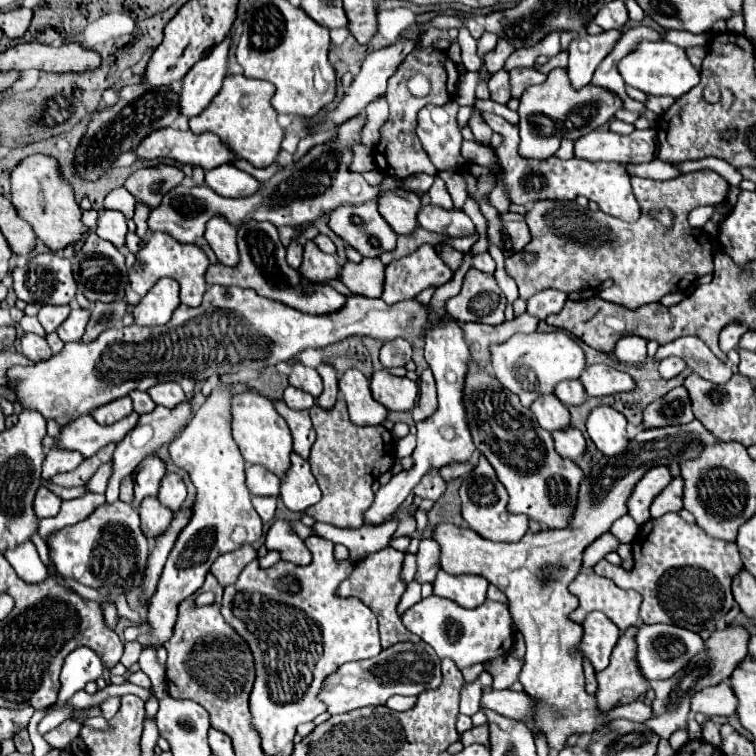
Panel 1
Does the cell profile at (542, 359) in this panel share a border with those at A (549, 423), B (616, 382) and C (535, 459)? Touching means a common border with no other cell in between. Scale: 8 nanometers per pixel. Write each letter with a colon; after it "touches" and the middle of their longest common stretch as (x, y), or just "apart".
A: touches (539, 396)
B: touches (581, 372)
C: touches (508, 388)

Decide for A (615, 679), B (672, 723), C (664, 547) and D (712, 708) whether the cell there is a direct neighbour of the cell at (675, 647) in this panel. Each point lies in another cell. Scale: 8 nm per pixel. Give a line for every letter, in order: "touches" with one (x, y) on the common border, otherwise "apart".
A: touches (634, 657)
B: touches (682, 667)
C: touches (670, 624)
D: apart

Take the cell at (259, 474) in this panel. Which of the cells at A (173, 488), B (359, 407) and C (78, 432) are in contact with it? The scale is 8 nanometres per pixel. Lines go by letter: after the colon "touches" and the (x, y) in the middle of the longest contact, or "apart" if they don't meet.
A: apart
B: apart
C: apart

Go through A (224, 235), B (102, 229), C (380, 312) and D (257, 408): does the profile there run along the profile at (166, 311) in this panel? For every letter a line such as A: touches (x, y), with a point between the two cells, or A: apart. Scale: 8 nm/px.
A: apart
B: apart
C: touches (158, 325)
D: apart

